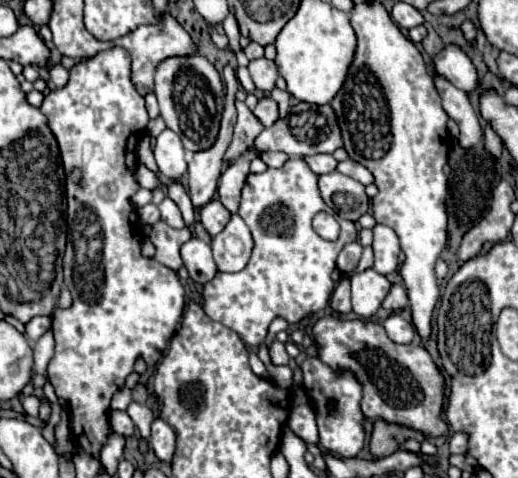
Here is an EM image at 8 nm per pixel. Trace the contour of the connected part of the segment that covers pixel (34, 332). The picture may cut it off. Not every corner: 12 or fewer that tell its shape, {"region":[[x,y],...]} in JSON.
{"region":[[34,317],[26,323],[26,339],[36,343],[52,327],[50,317]]}

